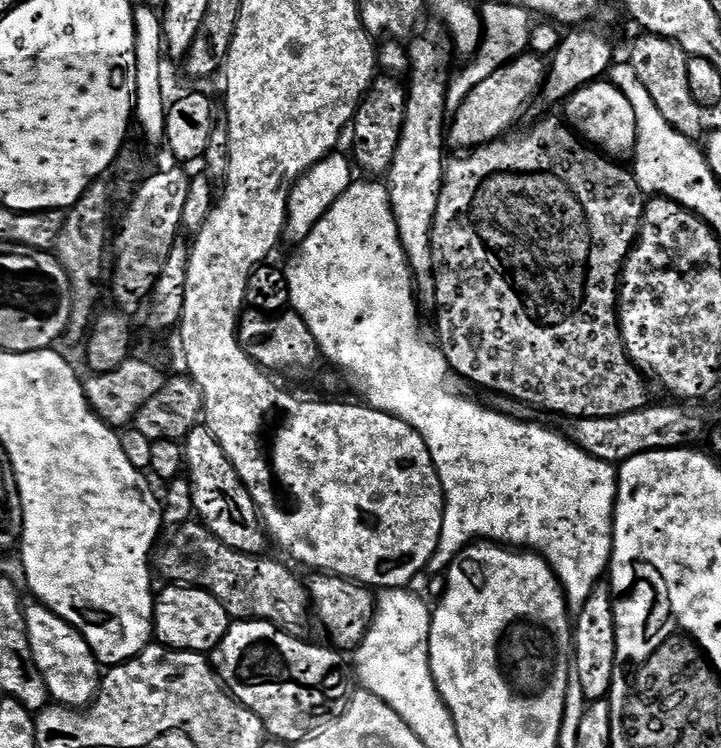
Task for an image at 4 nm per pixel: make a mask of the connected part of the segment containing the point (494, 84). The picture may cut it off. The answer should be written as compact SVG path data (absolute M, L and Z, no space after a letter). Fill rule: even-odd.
M528 50L520 57L514 58L508 64L495 70L490 78L479 83L470 96L463 102L450 120L450 127L446 136L456 150L471 150L481 148L483 144L489 144L501 139L520 120L520 115L528 108L532 96L541 95L544 79L548 77L547 59L535 56L534 51Z

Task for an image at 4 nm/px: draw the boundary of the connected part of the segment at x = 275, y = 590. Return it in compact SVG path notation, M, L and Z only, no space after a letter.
M199 522L183 524L175 529L173 536L176 537L164 549L159 549L160 557L158 552L154 560L158 572L160 567L161 574L168 579L165 581L214 594L214 598L226 606L226 614L233 621L265 620L277 624L291 636L304 638L309 635L307 632L313 621L310 619L308 590L305 581L299 580L286 565L267 560L264 554L234 550Z

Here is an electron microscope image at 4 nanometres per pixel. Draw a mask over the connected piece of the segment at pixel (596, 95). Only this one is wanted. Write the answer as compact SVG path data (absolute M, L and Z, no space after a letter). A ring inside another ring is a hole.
M596 81L565 101L567 123L580 138L601 153L624 162L631 159L637 144L637 120L632 104L611 81Z

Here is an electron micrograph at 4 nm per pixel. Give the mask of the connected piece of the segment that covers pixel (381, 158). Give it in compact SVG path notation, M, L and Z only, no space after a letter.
M380 74L372 81L350 125L353 152L351 155L354 157L355 167L359 171L360 168L364 171L361 173L372 178L380 178L392 169L402 126L406 122L407 101L408 94L405 85L397 77L391 74Z

